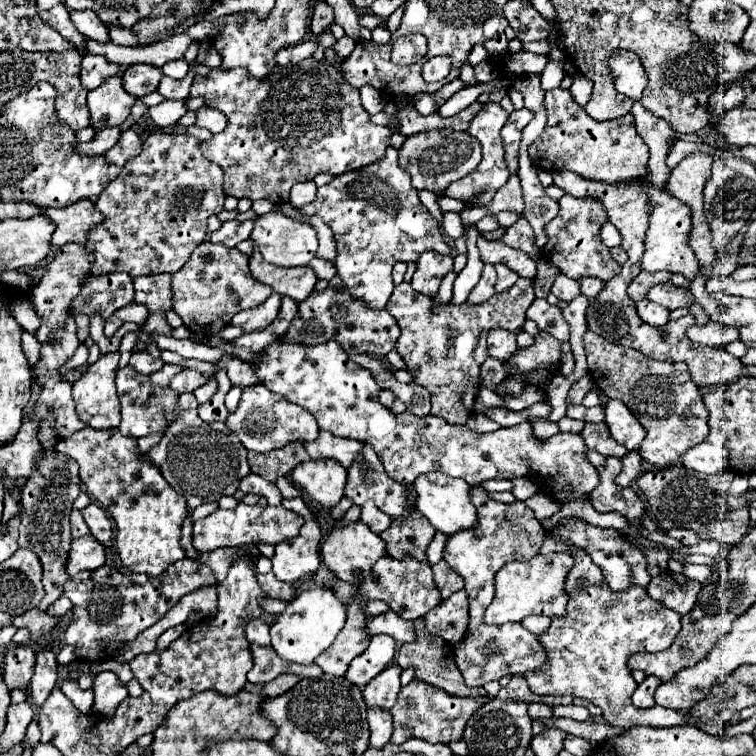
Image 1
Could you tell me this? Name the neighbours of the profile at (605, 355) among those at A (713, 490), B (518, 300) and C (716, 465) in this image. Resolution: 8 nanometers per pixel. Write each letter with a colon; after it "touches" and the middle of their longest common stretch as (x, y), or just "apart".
A: touches (668, 466)
B: apart
C: touches (689, 449)

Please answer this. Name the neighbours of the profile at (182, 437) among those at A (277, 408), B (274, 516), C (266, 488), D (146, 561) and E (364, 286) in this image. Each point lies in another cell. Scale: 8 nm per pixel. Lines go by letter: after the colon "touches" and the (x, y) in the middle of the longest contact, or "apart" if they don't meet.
A: touches (236, 436)
B: touches (191, 539)
C: touches (242, 478)
D: touches (177, 492)
E: apart

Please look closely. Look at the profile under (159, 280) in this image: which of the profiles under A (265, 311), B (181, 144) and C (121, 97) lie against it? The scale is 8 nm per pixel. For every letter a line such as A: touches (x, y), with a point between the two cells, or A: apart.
A: apart
B: touches (153, 274)
C: apart

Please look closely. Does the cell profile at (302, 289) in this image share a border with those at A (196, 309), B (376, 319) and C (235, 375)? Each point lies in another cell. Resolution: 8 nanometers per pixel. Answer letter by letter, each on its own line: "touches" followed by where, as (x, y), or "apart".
A: touches (256, 278)
B: touches (305, 298)
C: apart

